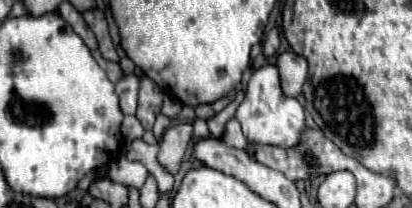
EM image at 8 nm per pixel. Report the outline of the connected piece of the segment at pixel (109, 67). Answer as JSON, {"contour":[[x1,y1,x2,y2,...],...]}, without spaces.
{"contour":[[93,51,93,57,95,57,95,61,99,63,99,67,107,73,107,77,113,81,113,83,117,83,121,77,123,77,123,73,121,73,121,67,119,67,119,63,111,63,111,61,107,61,107,59,103,59,101,57,101,53,99,51]]}

